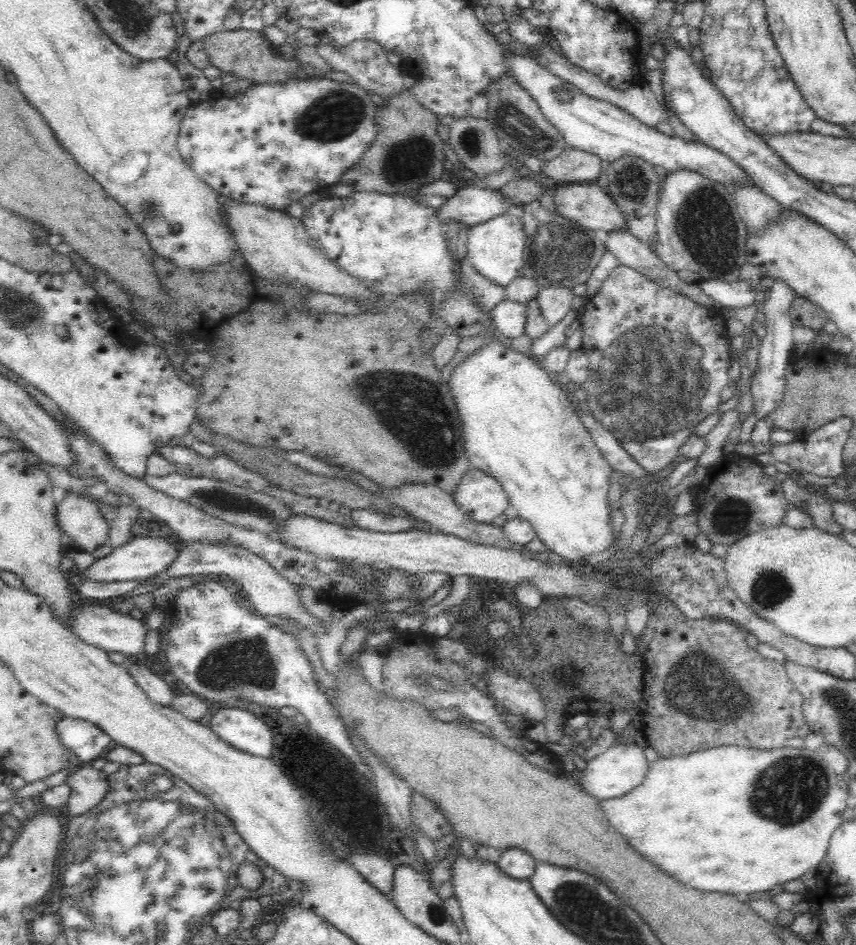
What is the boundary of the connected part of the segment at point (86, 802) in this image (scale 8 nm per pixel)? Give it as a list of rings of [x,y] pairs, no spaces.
[[[91,765],[75,769],[65,781],[72,789],[66,805],[68,814],[73,817],[89,813],[89,810],[102,802],[106,792],[110,790],[107,774],[94,769]]]

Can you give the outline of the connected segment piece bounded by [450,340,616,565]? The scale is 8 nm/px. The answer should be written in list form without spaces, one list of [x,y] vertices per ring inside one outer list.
[[[495,340],[484,345],[480,350],[466,356],[453,370],[450,376],[450,392],[454,396],[458,414],[462,418],[462,438],[464,438],[464,450],[466,458],[470,461],[472,468],[481,470],[486,474],[494,477],[505,490],[509,498],[509,506],[512,508],[516,516],[522,520],[530,522],[536,536],[545,544],[548,550],[556,552],[564,558],[564,562],[573,565],[583,564],[585,559],[588,559],[592,554],[598,554],[613,546],[612,543],[616,538],[612,535],[612,525],[610,525],[610,508],[608,504],[608,488],[611,466],[602,456],[600,449],[596,446],[592,435],[588,429],[584,427],[577,409],[581,406],[574,406],[568,396],[566,390],[556,382],[552,375],[549,375],[545,368],[542,368],[537,361],[537,358],[518,352],[512,347],[506,347]]]

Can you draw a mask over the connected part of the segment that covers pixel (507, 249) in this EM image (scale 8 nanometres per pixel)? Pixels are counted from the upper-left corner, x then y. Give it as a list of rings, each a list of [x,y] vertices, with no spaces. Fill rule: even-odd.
[[[514,212],[504,213],[494,218],[490,218],[486,222],[478,223],[469,227],[467,235],[467,261],[488,280],[499,284],[500,286],[508,286],[515,278],[521,276],[521,269],[525,266],[525,250],[526,236],[524,233],[524,225],[520,215]]]

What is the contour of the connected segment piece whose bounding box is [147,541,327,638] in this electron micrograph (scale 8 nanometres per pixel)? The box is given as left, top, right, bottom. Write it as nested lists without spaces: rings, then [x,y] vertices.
[[[191,541],[183,544],[178,554],[178,558],[174,563],[170,564],[160,575],[147,579],[150,582],[164,582],[166,579],[174,579],[180,577],[193,577],[197,575],[216,575],[216,577],[233,579],[240,587],[244,589],[244,596],[247,598],[248,604],[254,605],[256,611],[260,615],[276,616],[288,615],[290,619],[294,619],[302,627],[306,627],[315,635],[324,638],[327,633],[327,626],[320,620],[312,617],[302,605],[300,605],[300,597],[298,597],[298,589],[294,584],[288,582],[286,578],[278,575],[272,568],[270,563],[264,558],[258,557],[256,553],[232,543],[232,541],[220,541],[219,543],[208,543],[206,541]]]

